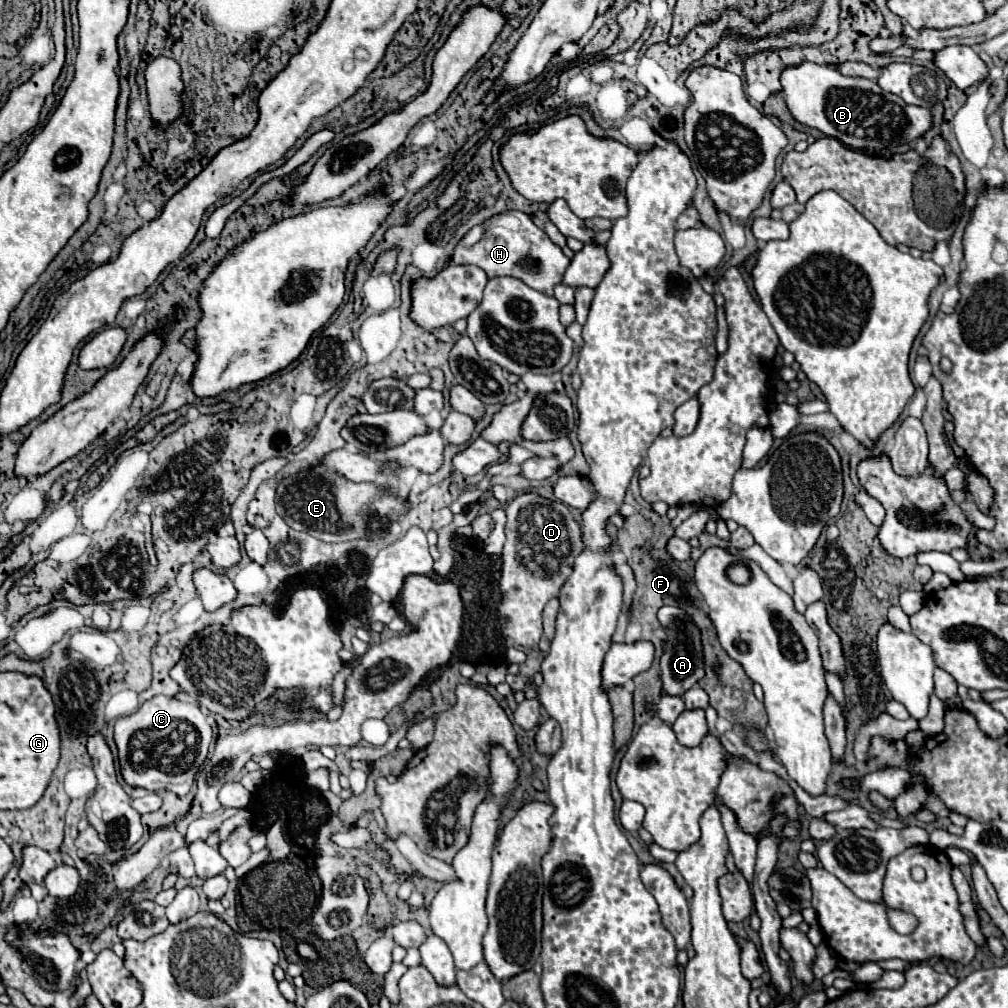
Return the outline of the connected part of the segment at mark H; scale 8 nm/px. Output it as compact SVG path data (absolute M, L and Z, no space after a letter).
M504 211L498 215L492 215L484 223L472 227L456 245L452 263L458 265L478 265L486 271L486 275L502 277L510 275L516 279L522 279L528 287L552 295L554 285L562 281L566 267L570 265L570 259L562 253L558 245L554 245L546 233L534 225L532 217L522 211Z

